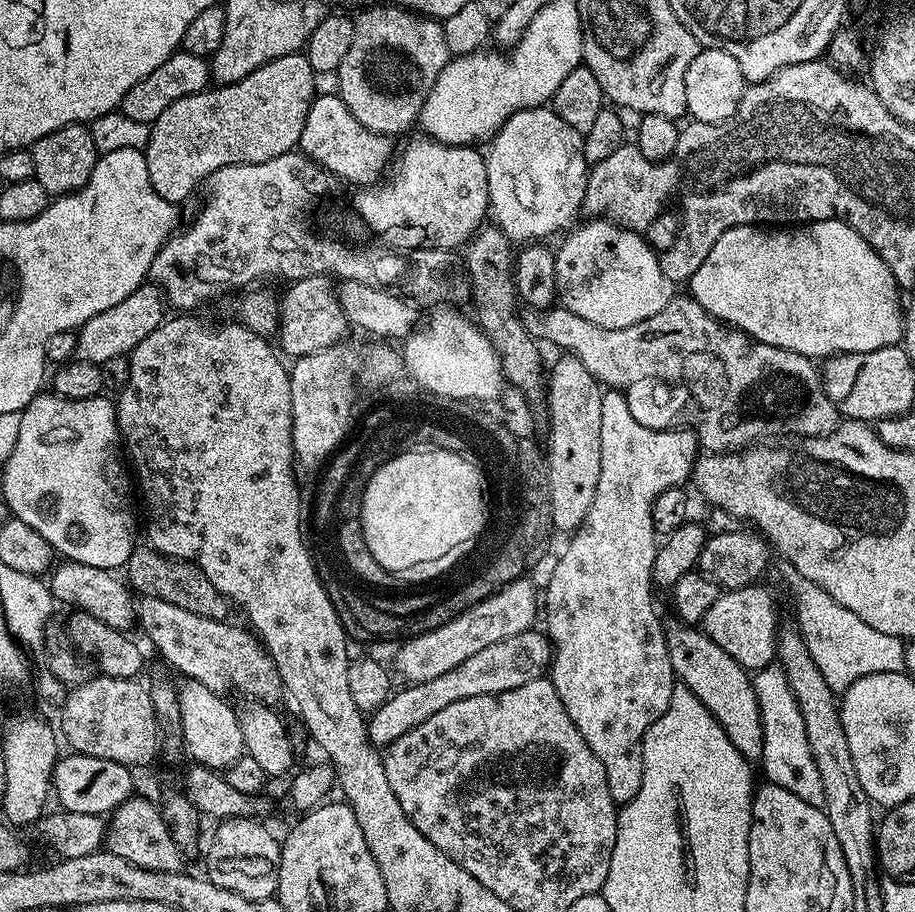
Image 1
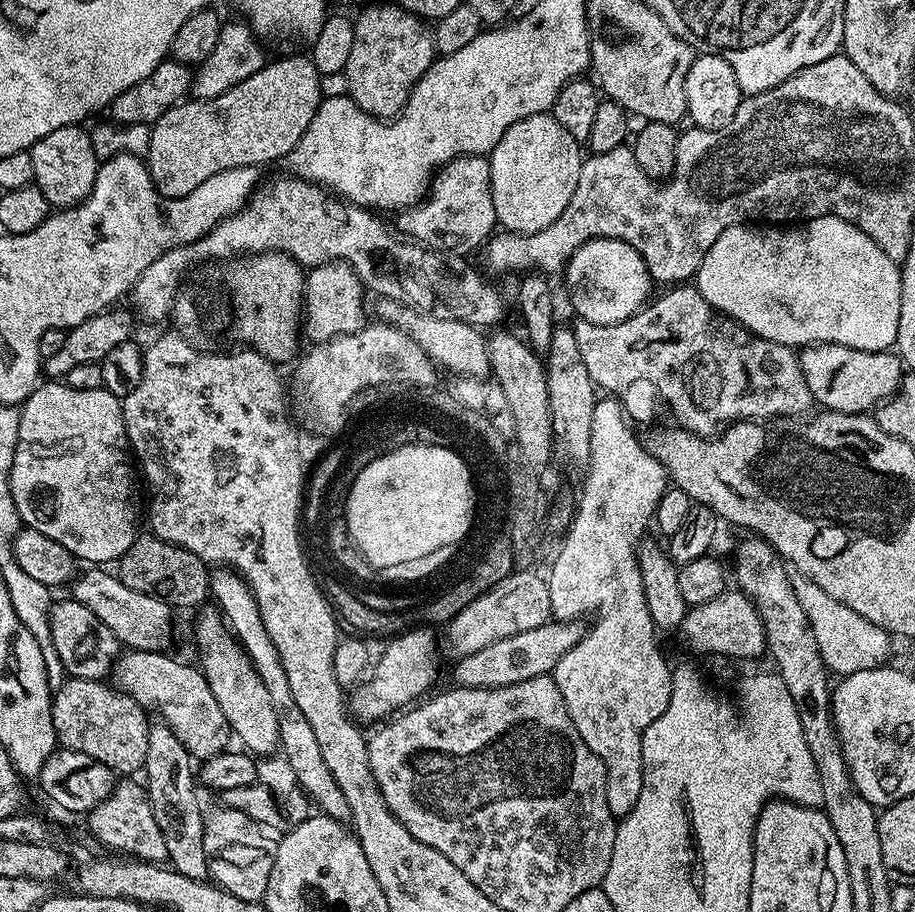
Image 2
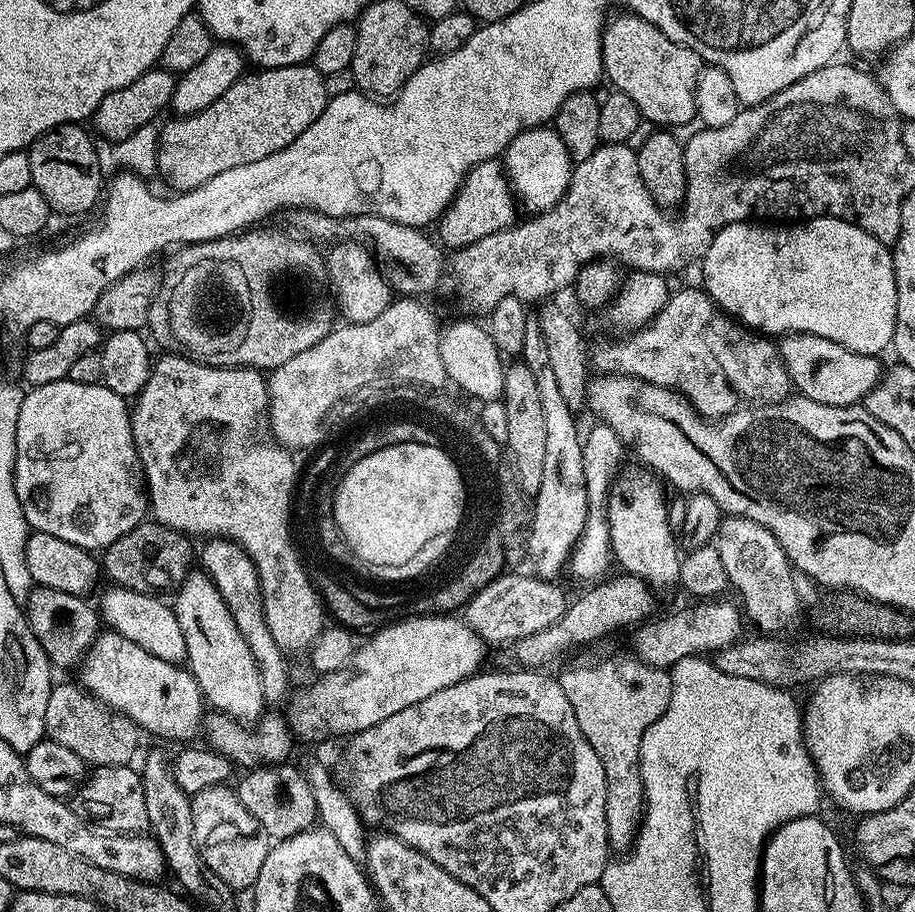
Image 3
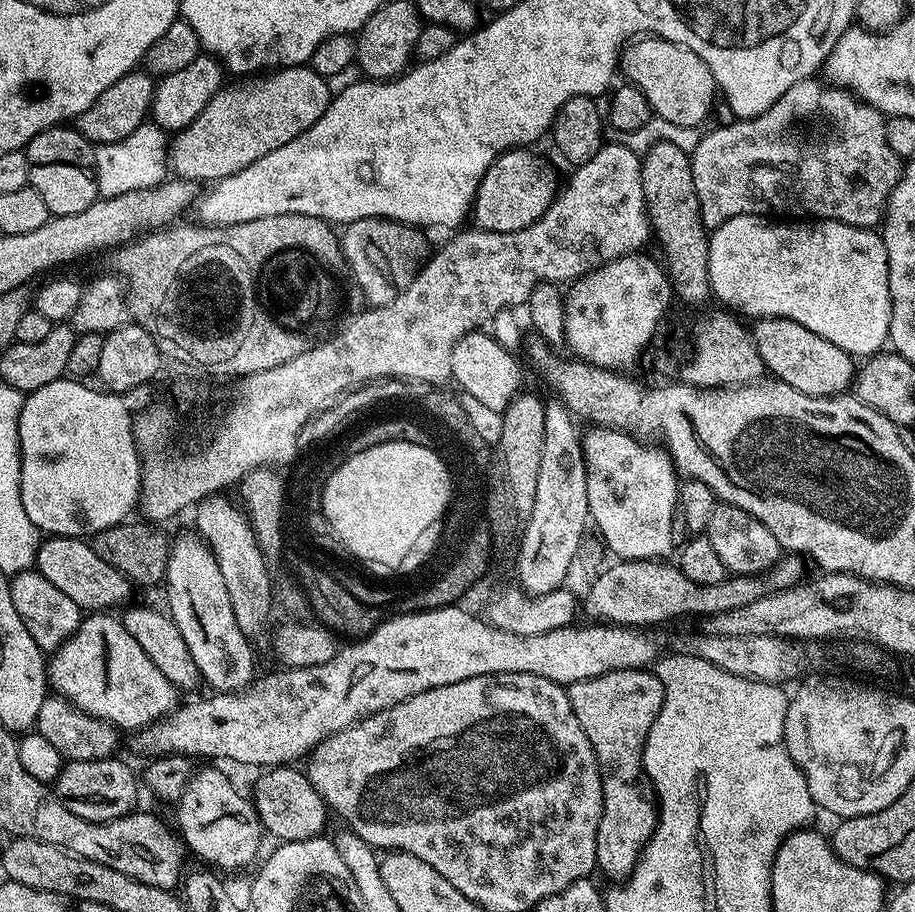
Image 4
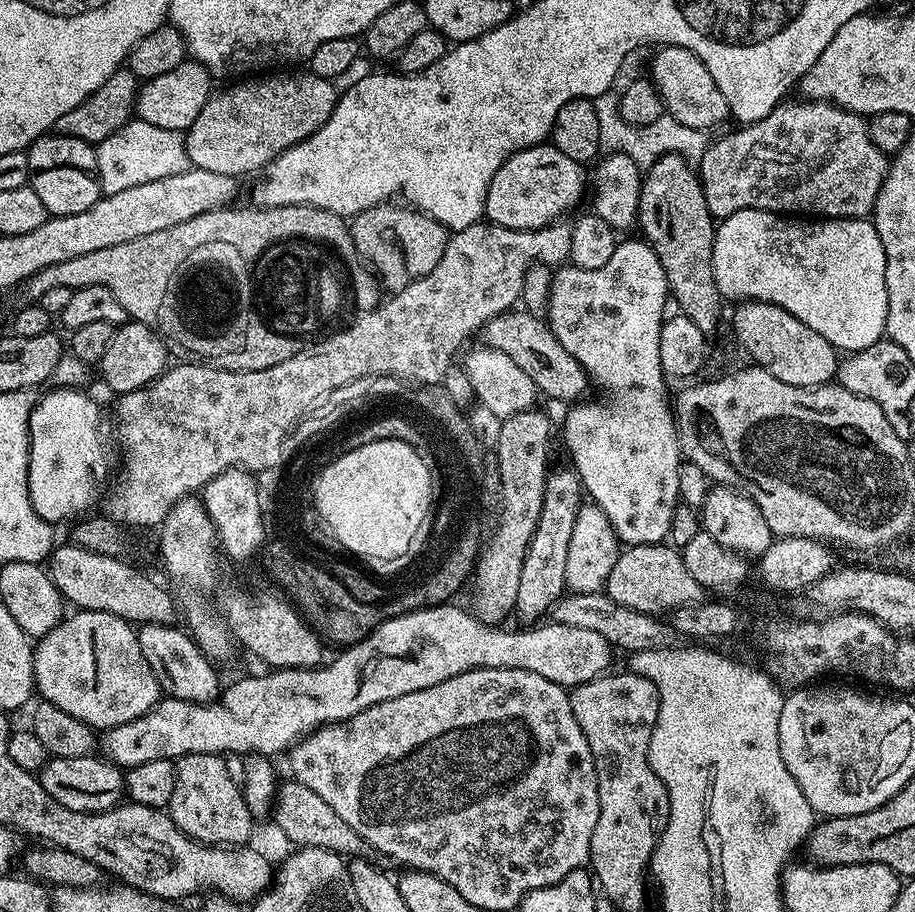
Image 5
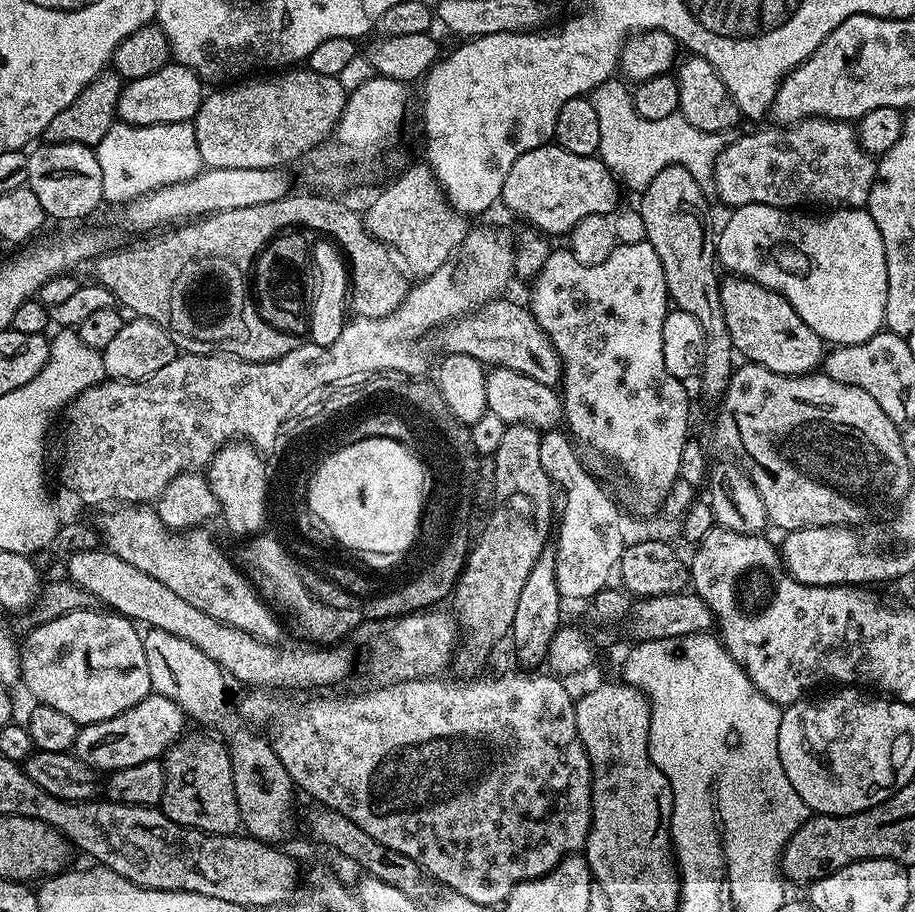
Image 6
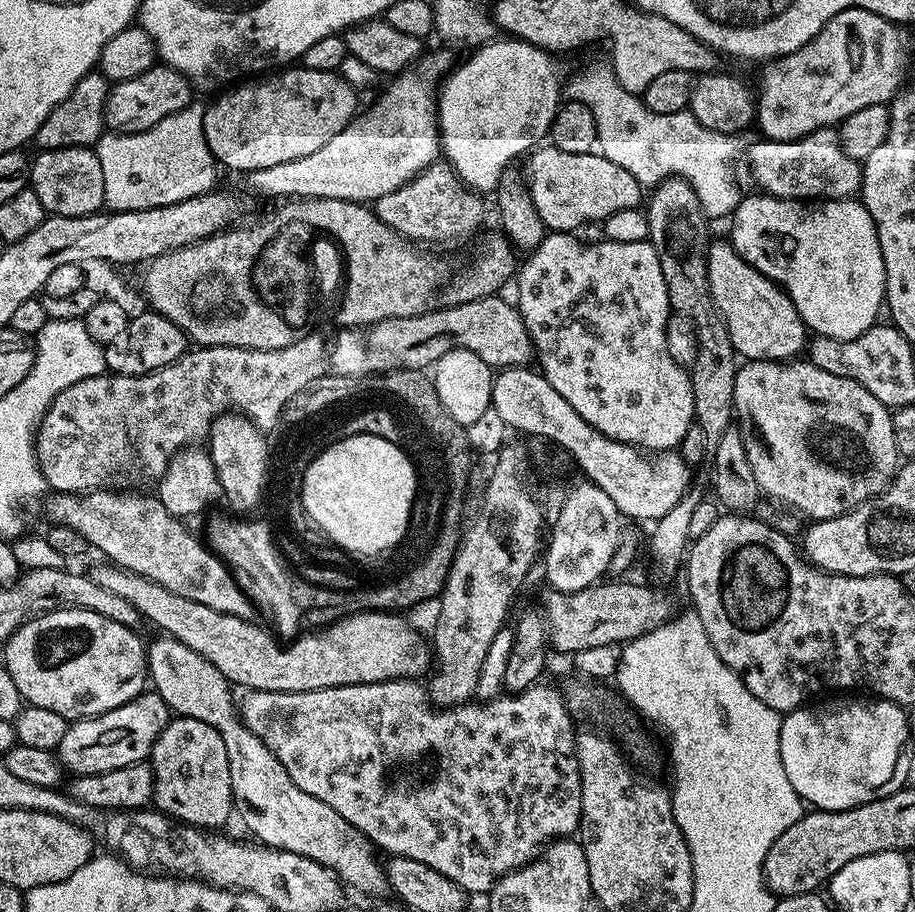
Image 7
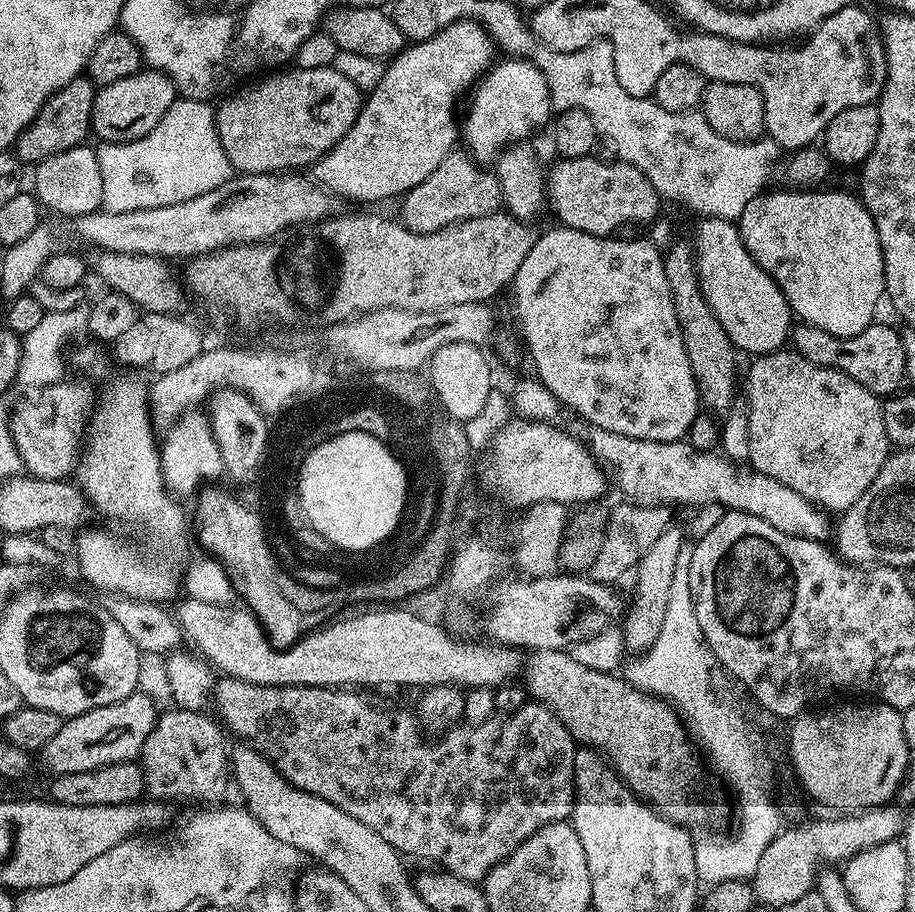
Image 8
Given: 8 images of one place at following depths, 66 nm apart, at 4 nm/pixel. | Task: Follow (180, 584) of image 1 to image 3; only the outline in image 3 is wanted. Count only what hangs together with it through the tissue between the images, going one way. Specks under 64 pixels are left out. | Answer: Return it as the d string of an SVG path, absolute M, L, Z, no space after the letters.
M145 520L143 523L130 530L129 534L124 534L117 542L106 548L102 554L102 568L105 575L113 579L115 585L122 588L132 589L135 592L147 592L154 594L163 592L168 588L178 588L180 584L191 572L194 564L194 552L192 556L193 541L183 533L178 533L170 528L166 528L153 520Z

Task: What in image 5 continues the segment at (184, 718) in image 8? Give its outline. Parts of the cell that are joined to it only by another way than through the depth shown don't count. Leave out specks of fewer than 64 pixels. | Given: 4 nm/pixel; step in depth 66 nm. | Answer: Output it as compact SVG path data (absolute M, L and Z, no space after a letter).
M190 754L175 761L176 785L167 813L186 835L209 846L244 846L249 843L254 817L246 806L241 785L232 781L223 755Z

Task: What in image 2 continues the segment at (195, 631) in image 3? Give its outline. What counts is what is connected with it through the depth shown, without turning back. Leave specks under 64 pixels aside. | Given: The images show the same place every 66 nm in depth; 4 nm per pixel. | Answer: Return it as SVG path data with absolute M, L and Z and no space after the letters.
M201 607L196 614L196 648L200 651L198 667L210 686L210 694L214 694L218 706L222 706L231 735L235 739L237 736L253 757L267 758L273 755L280 746L280 731L278 718L274 718L274 706L270 706L270 693L266 686L262 686L262 678L258 678L256 669L248 661L248 655L215 607Z

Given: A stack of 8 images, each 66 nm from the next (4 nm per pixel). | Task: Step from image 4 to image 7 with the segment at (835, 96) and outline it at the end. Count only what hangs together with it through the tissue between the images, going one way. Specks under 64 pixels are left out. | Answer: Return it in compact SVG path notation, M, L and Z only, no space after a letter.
M819 128L797 140L778 142L760 138L757 144L747 145L748 176L766 196L783 200L846 200L855 197L862 179L861 161L850 158L840 145L840 137L832 128Z

